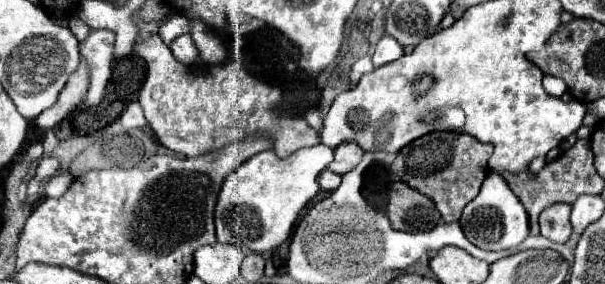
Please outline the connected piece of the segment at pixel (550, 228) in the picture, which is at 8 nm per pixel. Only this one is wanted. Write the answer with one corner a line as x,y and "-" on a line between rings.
555,203
555,205
547,207
539,217
541,235
555,243
565,243
571,235
569,211
571,211
571,205
567,205
567,203

